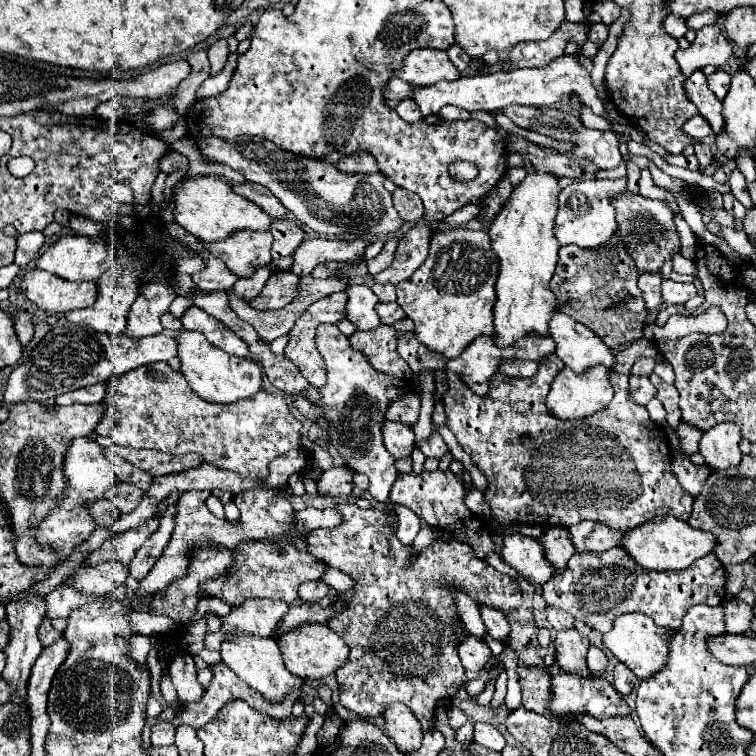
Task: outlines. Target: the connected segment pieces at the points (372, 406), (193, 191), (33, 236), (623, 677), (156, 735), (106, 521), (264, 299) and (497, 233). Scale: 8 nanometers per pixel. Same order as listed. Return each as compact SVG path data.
M190 289L192 293L192 301L196 307L204 309L206 313L210 313L212 317L216 317L218 321L222 321L228 329L232 329L240 339L244 339L248 343L248 349L254 357L258 357L258 363L262 365L266 377L270 379L270 383L292 401L292 407L298 409L306 419L316 421L320 417L324 417L330 425L324 429L328 433L328 439L332 443L332 447L336 447L336 451L340 453L340 457L344 459L344 465L350 467L356 473L364 473L370 479L370 493L376 501L386 503L388 495L390 495L390 487L398 477L398 471L394 467L392 455L386 451L384 441L382 441L382 425L384 425L384 415L386 409L392 401L408 395L414 391L412 381L410 379L400 379L388 373L380 373L376 369L372 369L372 365L368 365L368 361L364 361L362 353L356 353L350 345L348 345L348 337L344 333L340 333L340 329L336 325L330 323L322 323L316 327L316 347L318 353L322 355L324 363L326 363L326 373L328 373L328 381L324 387L318 389L320 399L316 403L312 403L306 397L306 387L310 387L310 383L296 373L296 367L290 365L290 361L286 357L278 357L272 353L270 343L260 339L260 335L254 331L254 327L246 321L242 321L230 307L230 299L226 293L208 293L202 289Z
M190 177L176 193L174 217L178 225L204 241L220 241L242 229L268 231L272 225L272 219L260 207L234 193L230 183L216 177Z
M38 231L18 237L18 249L16 249L14 263L18 267L26 267L32 259L36 259L36 255L38 255L42 245L44 245L44 235L38 233Z
M616 663L616 669L614 669L614 687L616 687L616 691L618 691L620 695L630 693L630 691L636 687L636 683L638 683L636 675L634 675L626 665Z
M162 723L162 725L156 725L152 727L152 745L154 747L164 747L164 745L172 745L174 743L174 725L172 723Z
M102 499L88 503L86 509L88 509L92 521L96 523L96 527L110 527L112 521L116 521L116 517L118 517L118 509L112 503L108 505L108 501L102 501Z
M276 271L264 285L264 293L252 301L254 309L282 309L286 307L298 293L298 277L292 273Z
M530 171L526 175L526 179L514 187L512 195L502 205L500 213L496 215L496 219L490 225L488 233L490 233L490 241L492 241L492 251L498 255L498 261L500 261L500 271L498 271L498 279L496 279L496 305L494 305L494 327L496 327L494 343L498 347L510 347L518 339L528 337L532 333L542 335L542 337L550 335L548 323L558 307L554 293L548 287L554 267L556 267L556 261L558 261L558 249L560 249L560 245L556 245L556 237L552 231L554 229L554 213L558 207L558 193L560 193L560 187L558 187L556 177Z

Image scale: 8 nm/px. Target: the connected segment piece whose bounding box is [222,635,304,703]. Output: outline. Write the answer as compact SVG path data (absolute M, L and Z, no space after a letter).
M256 635L230 637L230 641L222 643L222 661L254 691L258 691L268 703L282 703L290 691L304 685L300 677L292 677L292 673L288 673L282 661L280 647L272 637L256 637Z

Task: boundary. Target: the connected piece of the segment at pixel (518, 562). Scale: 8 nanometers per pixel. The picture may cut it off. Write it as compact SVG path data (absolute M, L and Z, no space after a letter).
M512 533L502 539L500 557L504 565L512 567L520 577L524 577L534 587L542 587L552 579L552 567L544 557L544 551L536 539L522 533Z

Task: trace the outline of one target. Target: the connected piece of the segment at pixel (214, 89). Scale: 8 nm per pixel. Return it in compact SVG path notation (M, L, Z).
M234 51L234 53L228 55L228 61L226 61L224 69L222 69L218 75L208 77L208 79L200 85L200 89L196 92L196 100L222 93L222 91L228 87L230 79L232 79L232 73L234 73L234 69L236 69L236 61L238 61L238 51Z

